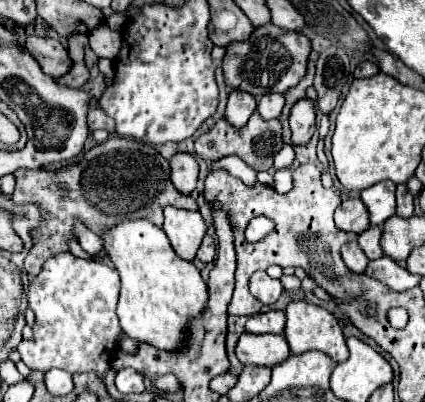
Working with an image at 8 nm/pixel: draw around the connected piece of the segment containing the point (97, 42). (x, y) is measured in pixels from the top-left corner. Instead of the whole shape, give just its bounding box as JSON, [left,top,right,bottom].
[88,22,122,58]

